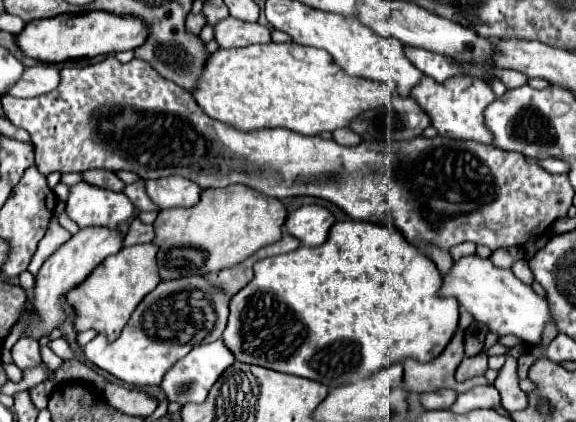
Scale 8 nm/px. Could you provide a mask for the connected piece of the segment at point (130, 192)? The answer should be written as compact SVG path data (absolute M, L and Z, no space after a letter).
M138 179L136 183L130 183L124 187L124 195L140 209L140 211L152 211L156 209L156 205L152 205L152 201L148 199L146 191L144 191L144 181Z

